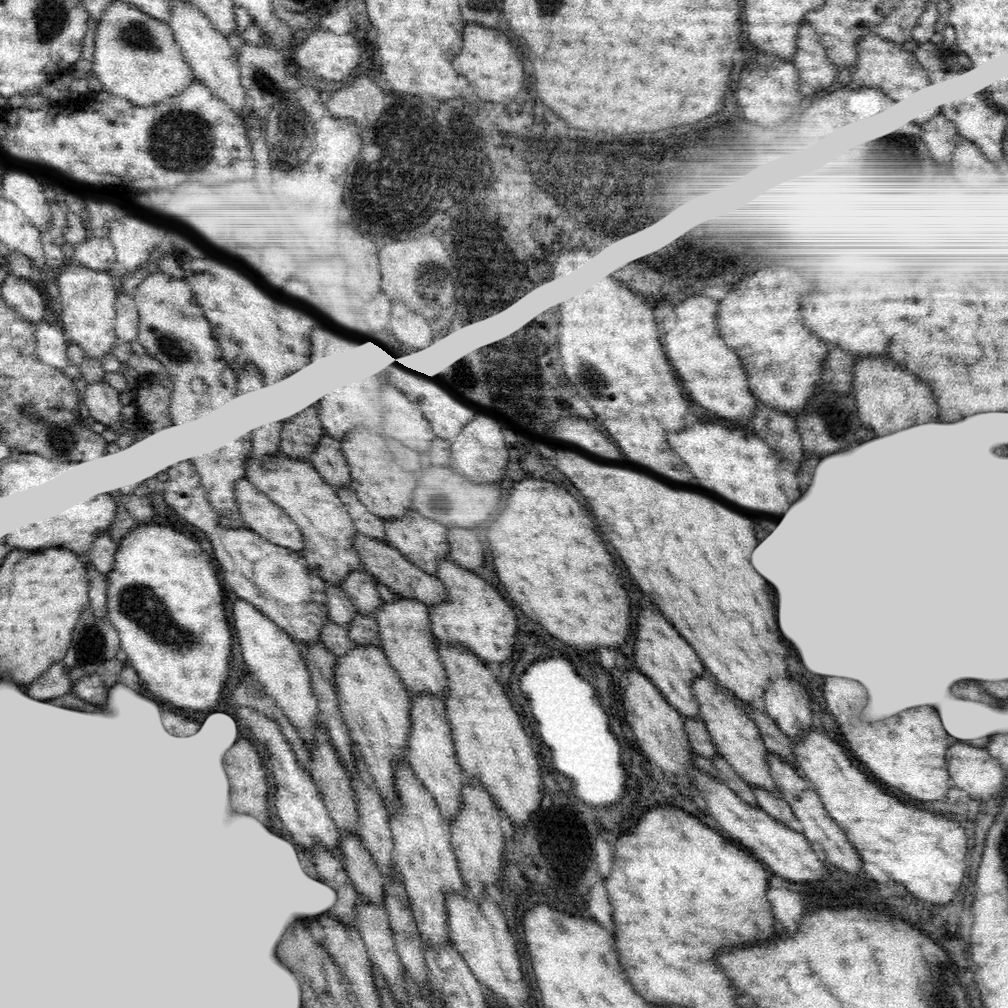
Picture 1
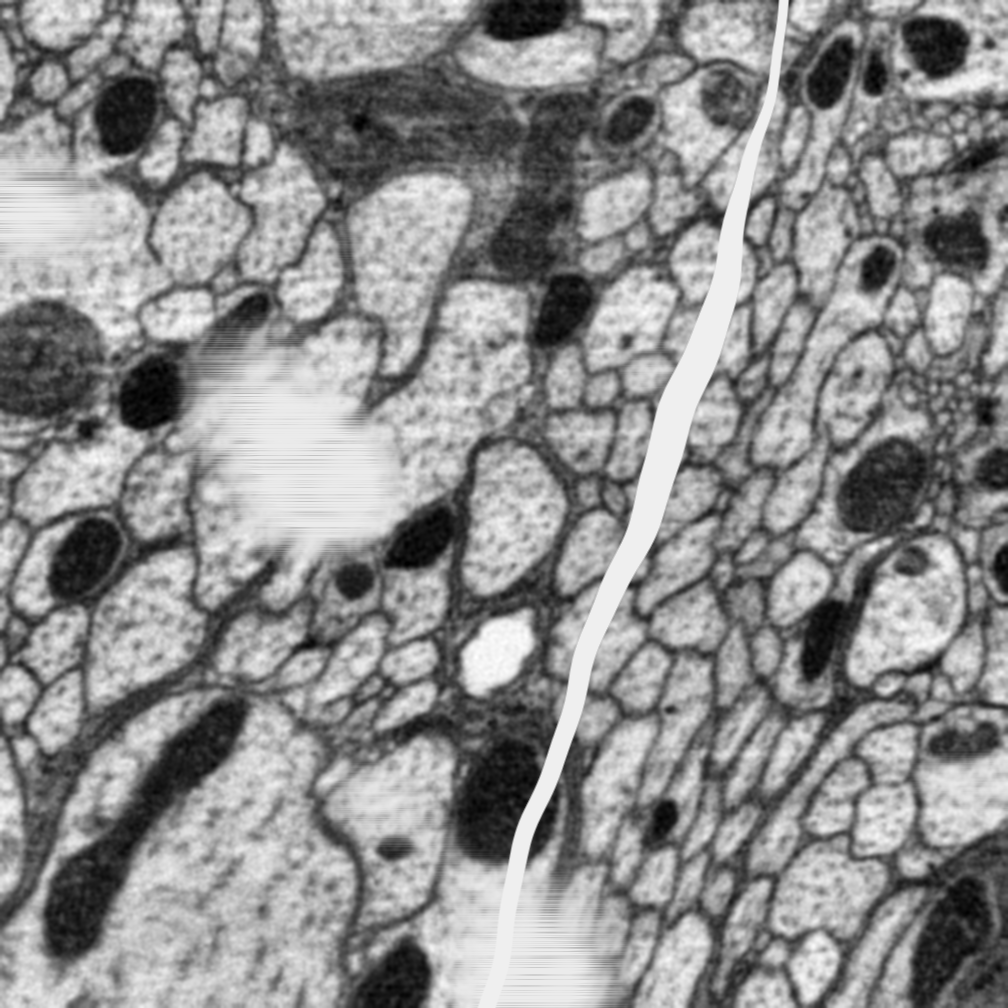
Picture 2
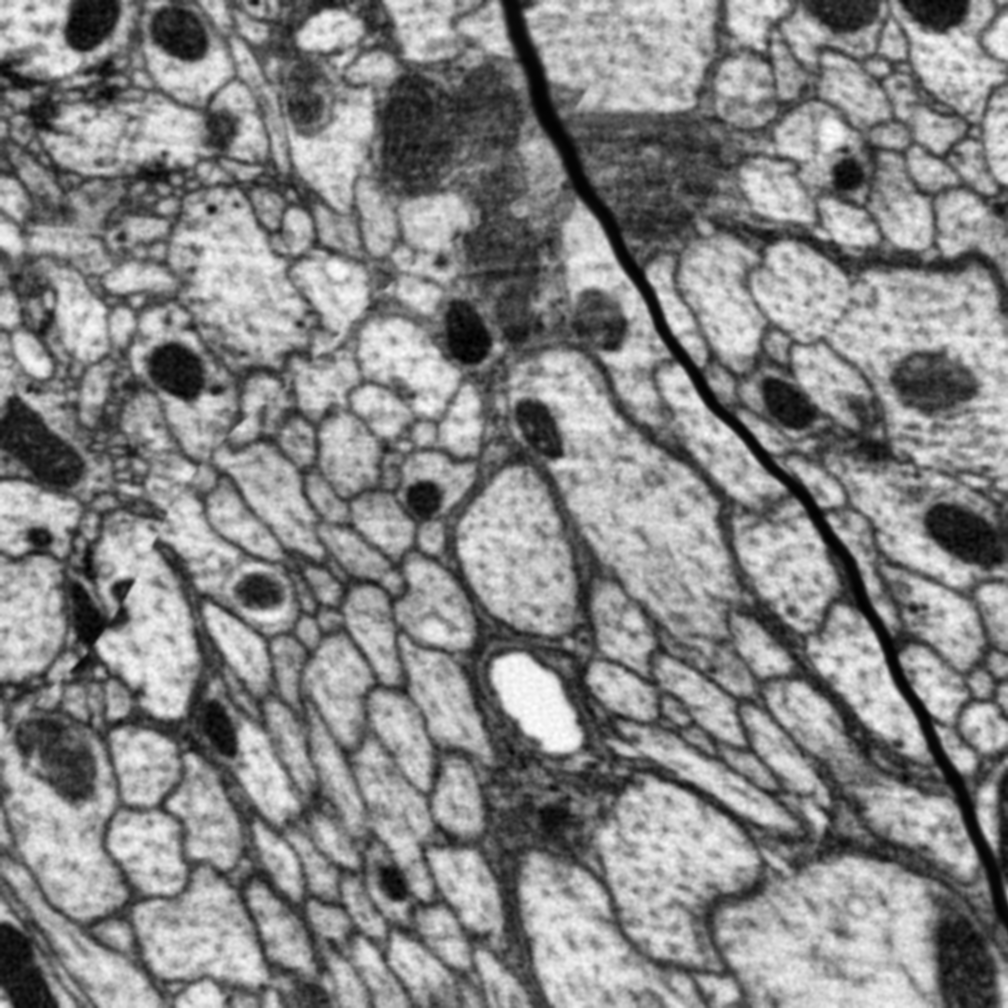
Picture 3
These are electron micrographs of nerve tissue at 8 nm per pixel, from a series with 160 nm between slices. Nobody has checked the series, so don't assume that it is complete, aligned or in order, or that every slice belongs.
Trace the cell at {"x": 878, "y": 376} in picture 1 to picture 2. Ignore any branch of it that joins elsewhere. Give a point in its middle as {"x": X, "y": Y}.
{"x": 184, "y": 315}

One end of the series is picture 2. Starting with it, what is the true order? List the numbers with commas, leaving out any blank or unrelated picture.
2, 3, 1

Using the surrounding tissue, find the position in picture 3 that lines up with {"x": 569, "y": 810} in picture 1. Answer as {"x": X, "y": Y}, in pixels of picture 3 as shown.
{"x": 567, "y": 802}

